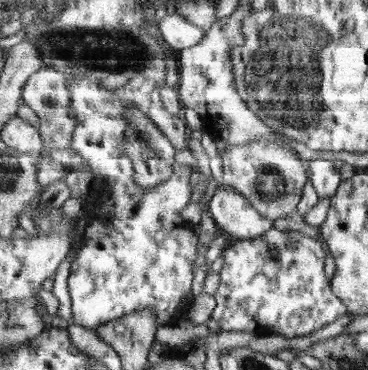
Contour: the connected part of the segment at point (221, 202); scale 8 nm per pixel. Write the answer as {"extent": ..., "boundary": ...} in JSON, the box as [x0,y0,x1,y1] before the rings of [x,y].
{"extent":[208,182,273,240],"boundary":[[[221,182],[208,210],[220,231],[231,235],[234,240],[259,238],[273,226],[273,220],[264,217],[245,195]]]}

